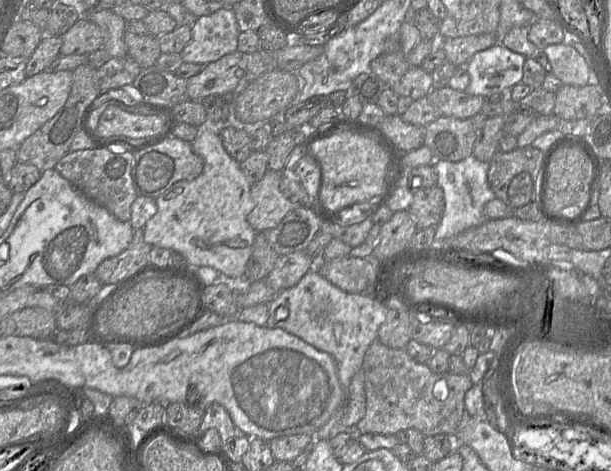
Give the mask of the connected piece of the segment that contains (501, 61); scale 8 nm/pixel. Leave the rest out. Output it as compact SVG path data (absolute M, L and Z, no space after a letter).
M497 43L477 52L466 64L470 83L466 92L488 98L522 81L526 57Z

